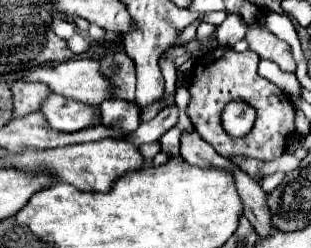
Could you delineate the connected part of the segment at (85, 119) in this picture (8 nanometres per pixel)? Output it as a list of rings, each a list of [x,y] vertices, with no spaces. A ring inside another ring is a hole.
[[[51,94],[41,110],[53,130],[77,132],[89,128],[99,118],[97,106],[87,106],[83,102],[75,102],[73,98],[63,98],[61,94]]]

